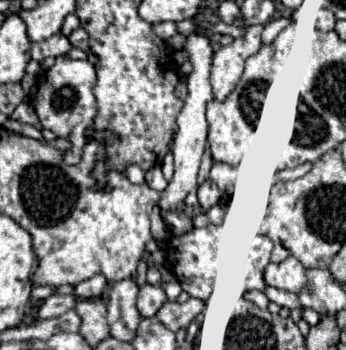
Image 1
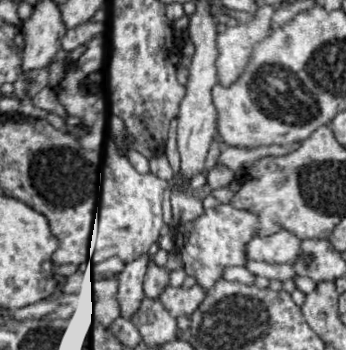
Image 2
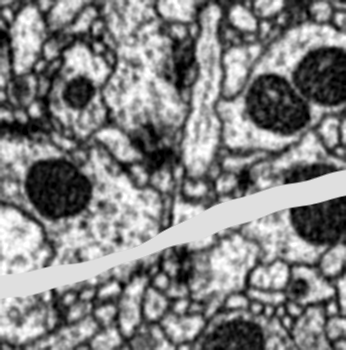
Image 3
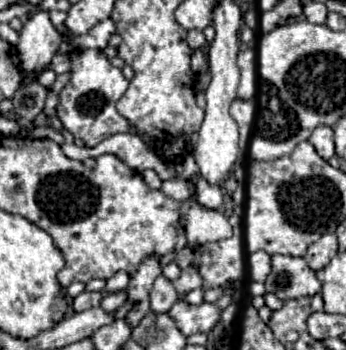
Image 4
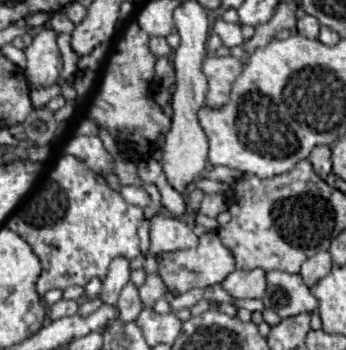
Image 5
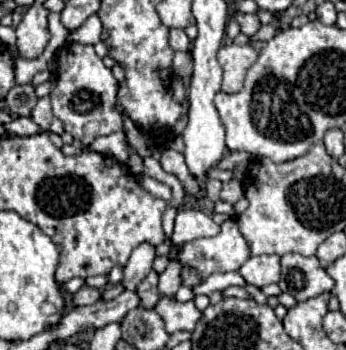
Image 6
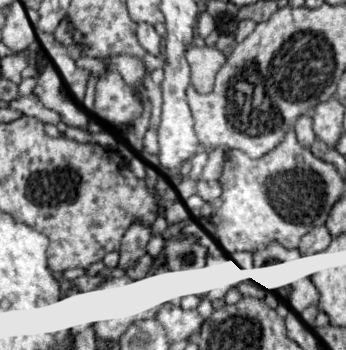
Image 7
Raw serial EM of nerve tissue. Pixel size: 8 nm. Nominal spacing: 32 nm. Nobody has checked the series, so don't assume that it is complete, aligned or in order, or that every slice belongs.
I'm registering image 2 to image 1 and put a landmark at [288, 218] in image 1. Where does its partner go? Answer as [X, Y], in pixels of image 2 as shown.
[280, 194]

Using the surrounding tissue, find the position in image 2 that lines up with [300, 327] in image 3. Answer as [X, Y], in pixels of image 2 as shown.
[310, 301]

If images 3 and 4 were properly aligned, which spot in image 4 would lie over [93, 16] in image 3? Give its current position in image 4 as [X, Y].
[110, 31]

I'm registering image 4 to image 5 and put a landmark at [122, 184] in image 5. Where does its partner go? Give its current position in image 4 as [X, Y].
[159, 178]

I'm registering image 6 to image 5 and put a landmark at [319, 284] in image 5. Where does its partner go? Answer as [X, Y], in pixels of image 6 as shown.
[335, 267]

